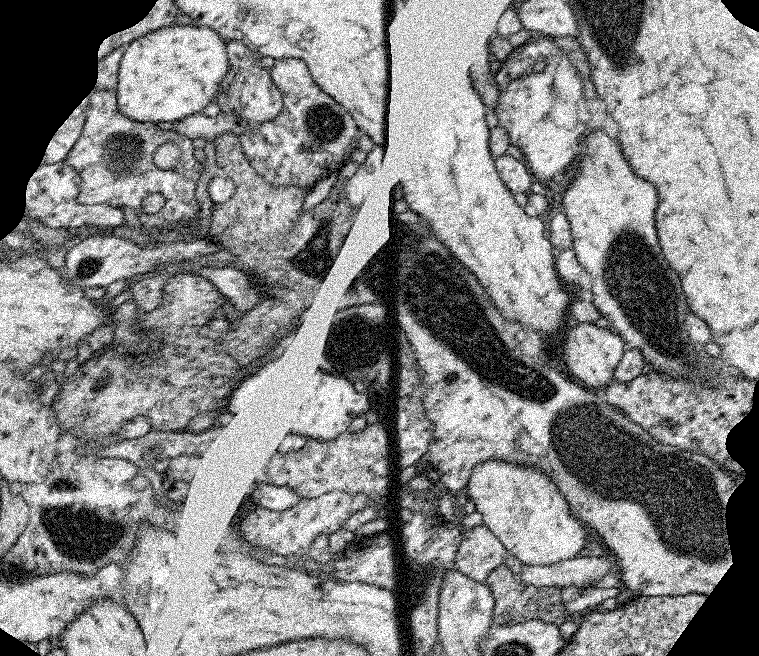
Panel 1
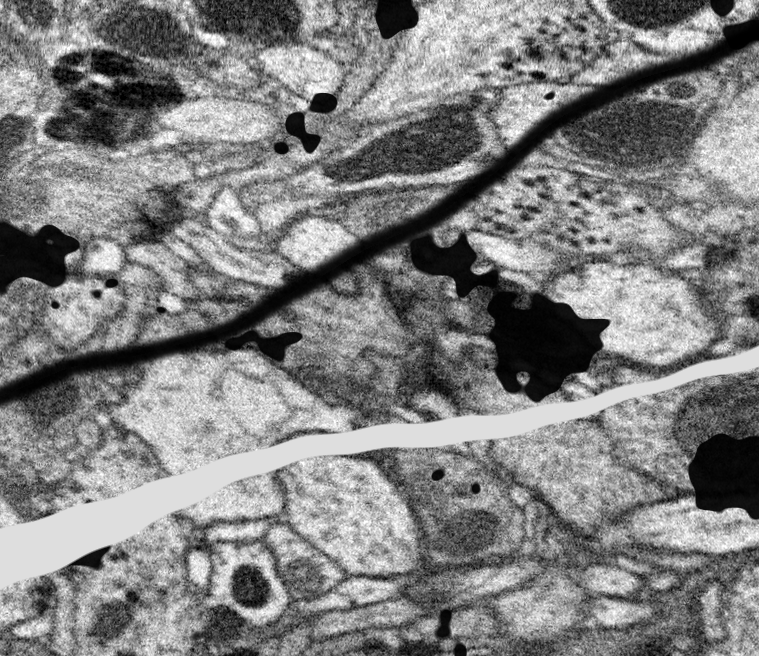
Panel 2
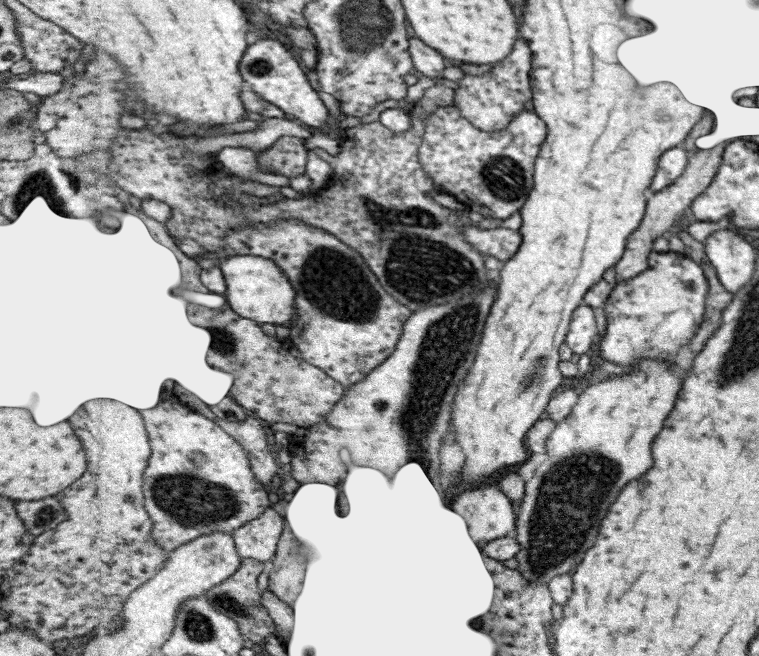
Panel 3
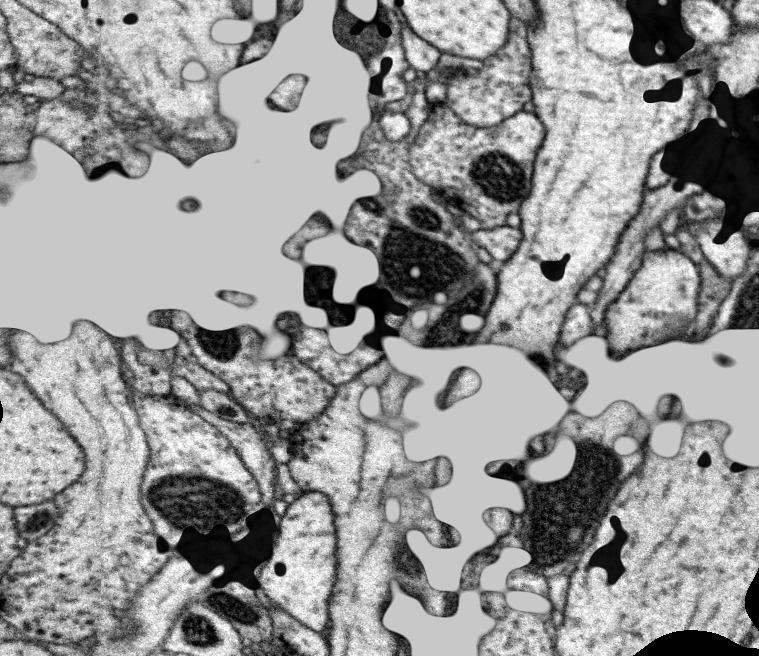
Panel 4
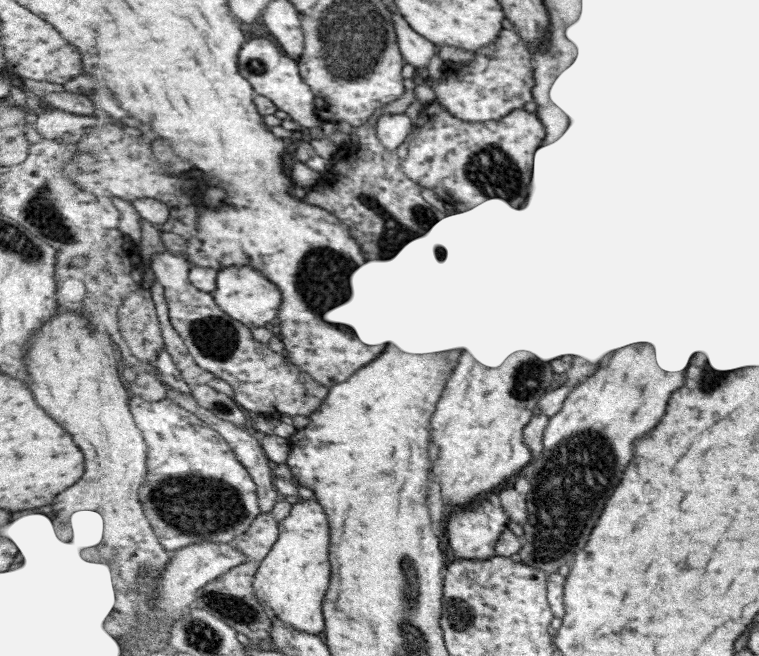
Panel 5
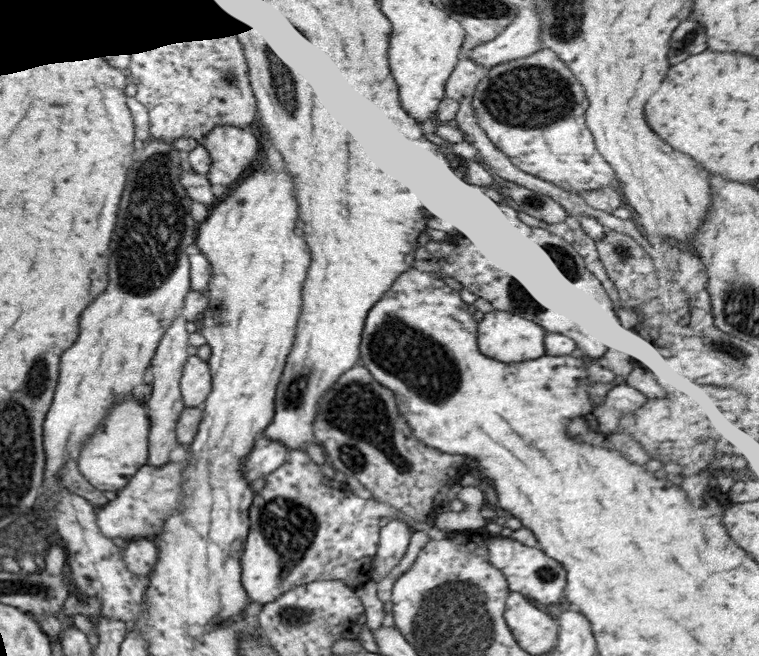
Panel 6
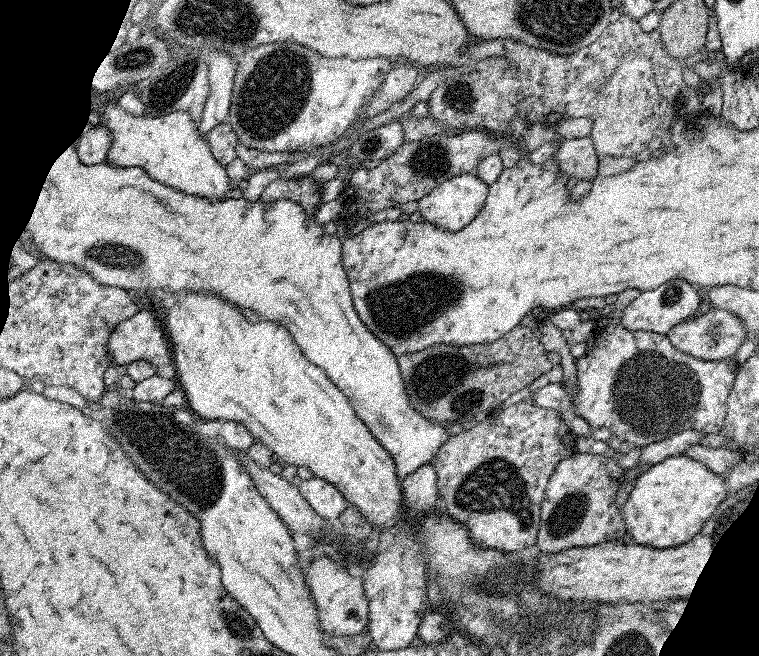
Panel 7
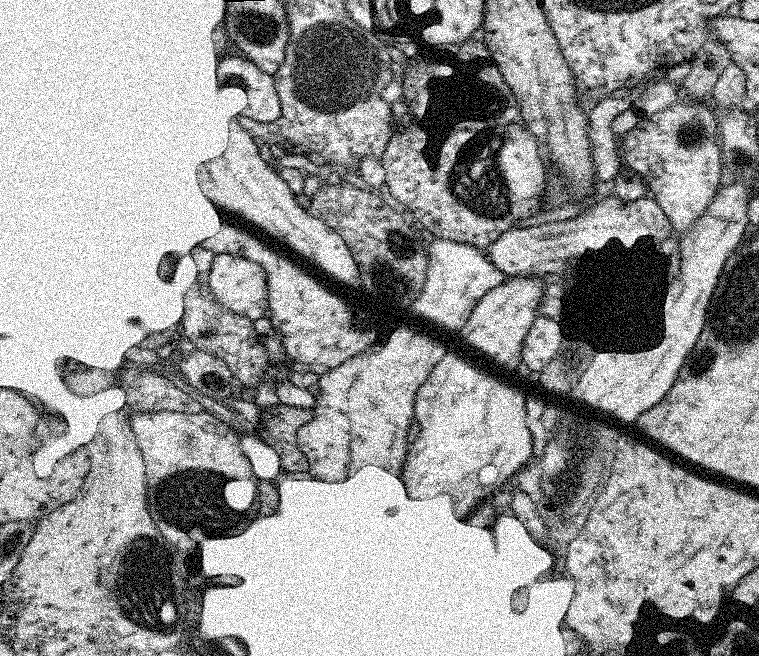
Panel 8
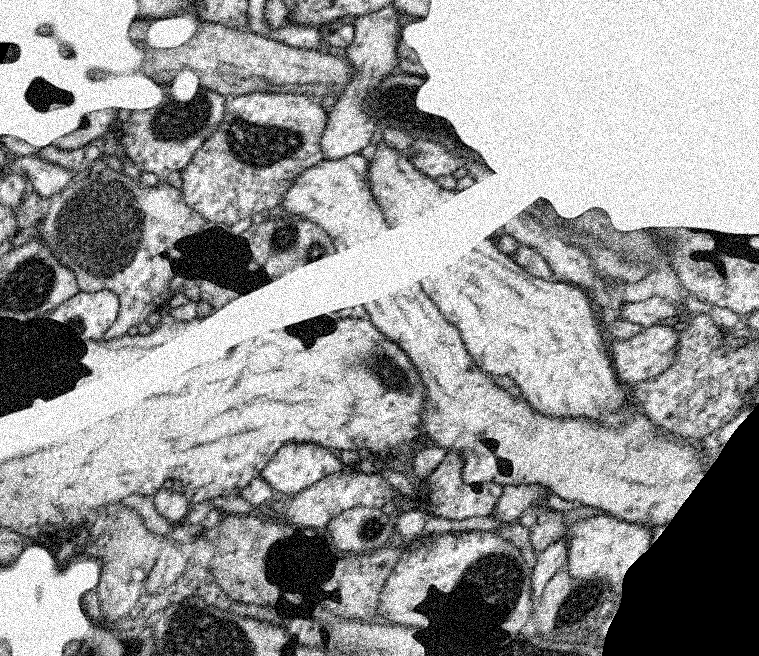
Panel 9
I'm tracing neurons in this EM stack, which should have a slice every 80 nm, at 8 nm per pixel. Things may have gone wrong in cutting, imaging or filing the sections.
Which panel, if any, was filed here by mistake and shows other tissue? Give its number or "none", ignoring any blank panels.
2

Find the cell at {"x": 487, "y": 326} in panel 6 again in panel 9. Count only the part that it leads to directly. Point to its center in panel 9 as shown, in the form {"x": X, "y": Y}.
{"x": 295, "y": 465}

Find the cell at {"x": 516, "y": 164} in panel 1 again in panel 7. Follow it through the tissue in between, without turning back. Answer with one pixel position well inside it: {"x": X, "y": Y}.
{"x": 322, "y": 499}

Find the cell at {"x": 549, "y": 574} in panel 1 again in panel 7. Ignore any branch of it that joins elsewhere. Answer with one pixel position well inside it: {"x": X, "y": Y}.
{"x": 94, "y": 147}

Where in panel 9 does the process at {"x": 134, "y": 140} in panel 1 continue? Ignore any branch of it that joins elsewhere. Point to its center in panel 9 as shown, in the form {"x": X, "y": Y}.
{"x": 114, "y": 231}

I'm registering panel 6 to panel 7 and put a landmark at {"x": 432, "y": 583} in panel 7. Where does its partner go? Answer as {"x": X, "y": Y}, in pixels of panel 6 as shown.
{"x": 182, "y": 530}

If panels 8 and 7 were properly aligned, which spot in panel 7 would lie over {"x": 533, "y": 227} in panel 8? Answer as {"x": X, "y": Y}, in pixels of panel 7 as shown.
{"x": 434, "y": 521}

